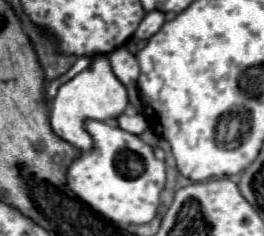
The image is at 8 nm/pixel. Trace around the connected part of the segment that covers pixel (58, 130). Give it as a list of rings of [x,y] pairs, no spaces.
[[[96,57],[88,69],[78,73],[74,79],[66,81],[60,89],[58,95],[54,97],[50,105],[50,125],[58,137],[68,141],[70,145],[78,147],[80,151],[90,151],[94,147],[92,137],[88,135],[84,123],[88,119],[96,121],[110,121],[120,117],[128,107],[128,95],[126,87],[116,79],[112,73],[112,67],[106,57]]]

